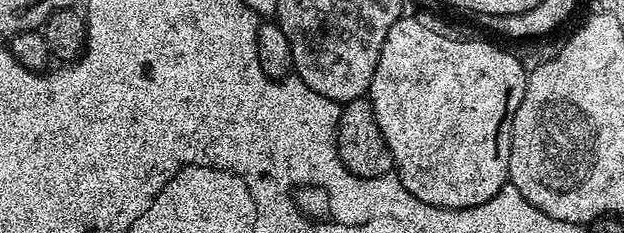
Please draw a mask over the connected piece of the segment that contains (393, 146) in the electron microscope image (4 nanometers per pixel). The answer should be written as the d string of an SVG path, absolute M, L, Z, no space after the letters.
M401 18L390 26L390 34L386 34L386 42L382 42L382 54L378 58L378 66L374 70L372 85L368 91L367 99L372 102L372 109L376 115L378 126L382 130L382 138L386 138L386 146L390 146L392 163L395 175L400 177L402 186L414 198L426 202L430 206L439 208L469 208L490 202L498 190L502 190L505 184L509 183L508 163L510 162L511 146L511 124L514 122L514 114L522 102L522 94L526 94L526 82L528 72L524 64L512 52L491 44L488 40L455 40L452 36L443 36L435 32L428 24L420 20L408 20Z

